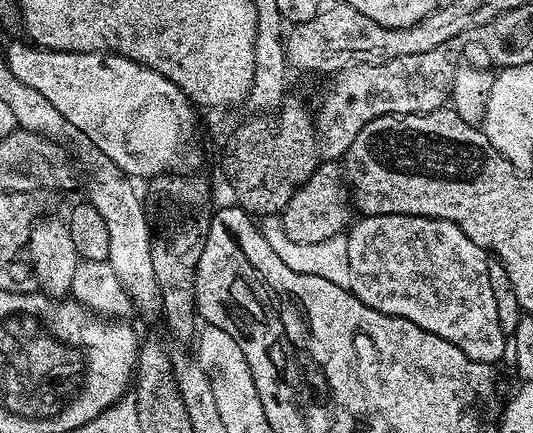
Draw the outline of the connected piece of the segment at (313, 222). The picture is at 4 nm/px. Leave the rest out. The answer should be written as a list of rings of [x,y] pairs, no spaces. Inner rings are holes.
[[[324,160],[301,189],[295,191],[280,214],[281,225],[291,242],[317,244],[342,234],[352,222],[351,195],[344,183],[344,170],[336,160]]]

